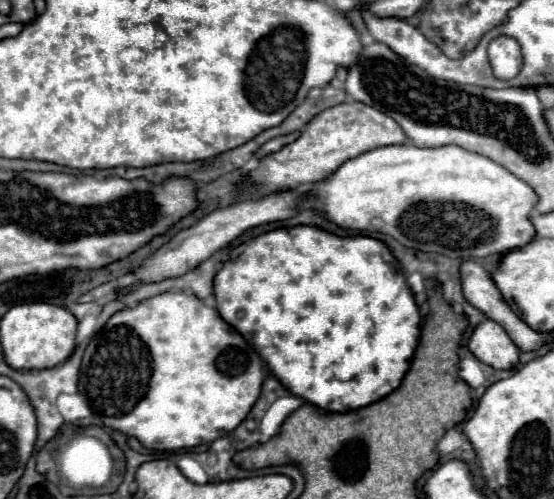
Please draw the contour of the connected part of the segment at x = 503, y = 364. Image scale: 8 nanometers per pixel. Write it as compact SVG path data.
M484 319L468 339L468 349L476 359L494 369L514 369L518 365L520 349L512 343L508 333L492 319Z

